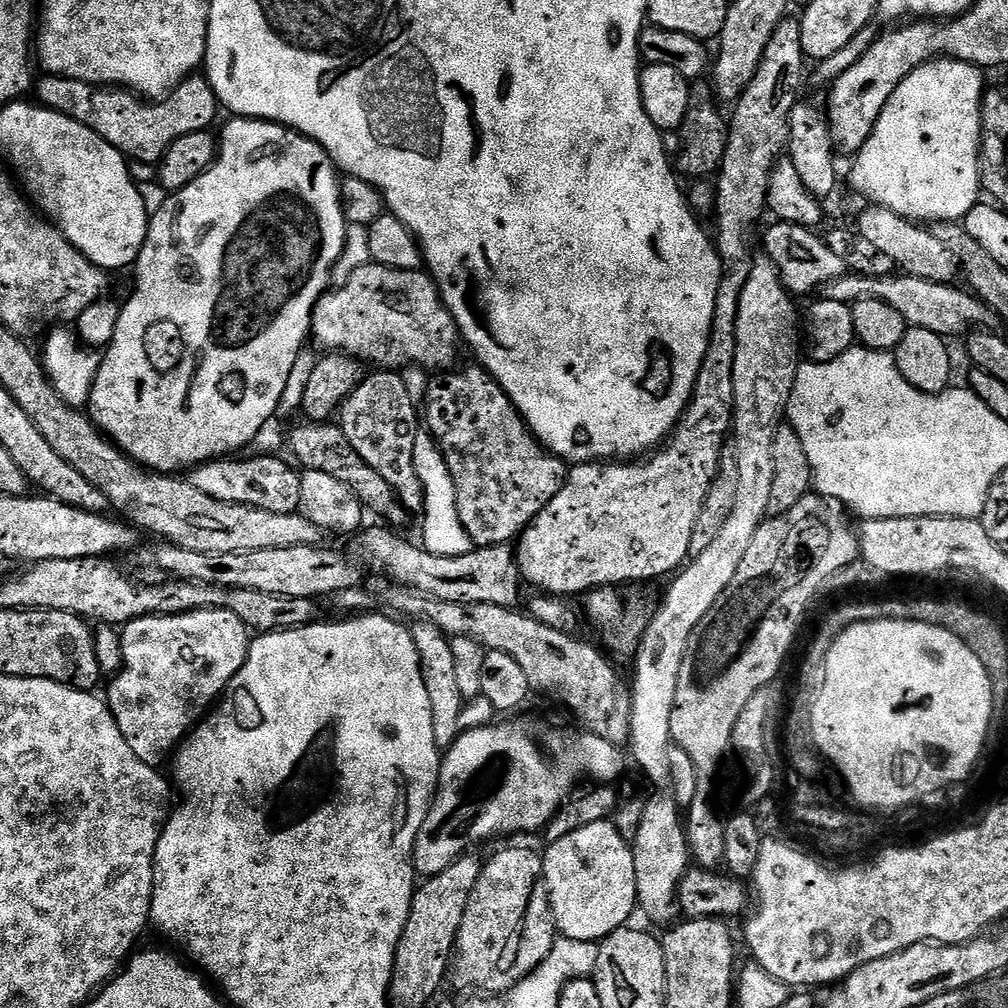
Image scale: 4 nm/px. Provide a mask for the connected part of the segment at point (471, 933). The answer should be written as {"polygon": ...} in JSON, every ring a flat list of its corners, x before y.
{"polygon":[[504,848,501,852,494,853,489,860,486,860,486,863,480,869,478,882,470,894,470,902,464,911,460,933,456,939,456,950,454,953,454,976,456,972,456,980,462,987,476,988,472,990,479,990,484,994,503,994,505,992,509,992,516,983,527,978,527,976,529,976,529,974,531,974,531,972,544,961,544,959,550,954,552,947,555,946,557,939,558,933,556,931,556,919,552,913,550,898,548,897,548,882,544,878,543,855,541,855,539,851,537,853,531,852,528,848]]}

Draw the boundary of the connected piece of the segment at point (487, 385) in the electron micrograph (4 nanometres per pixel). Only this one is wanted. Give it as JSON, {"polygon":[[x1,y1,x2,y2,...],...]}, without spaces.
{"polygon":[[479,366,456,371,444,370,429,379,427,396,422,401,422,414,428,418,427,429,432,433,453,476,458,518,473,539,475,547,512,544,544,509,546,502,550,502,550,498,562,490,568,477,569,465,536,439,512,399,489,372]]}

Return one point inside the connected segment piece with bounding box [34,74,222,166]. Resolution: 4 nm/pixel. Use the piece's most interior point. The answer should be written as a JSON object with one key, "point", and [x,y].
{"point":[142,130]}

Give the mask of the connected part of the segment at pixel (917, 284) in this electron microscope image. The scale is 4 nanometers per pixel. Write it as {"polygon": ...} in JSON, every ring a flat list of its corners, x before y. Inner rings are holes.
{"polygon":[[845,274,825,284,822,296,825,300,842,302,849,306,857,300,881,300,894,306,894,310,898,310,898,314,902,314,902,318,906,318,911,327,930,330,945,338,953,338,952,336,960,335,963,337,969,330,983,329,991,325,988,323,994,319,991,308,986,307,971,291,961,288,956,284,939,284,907,274,893,274,888,277]]}

